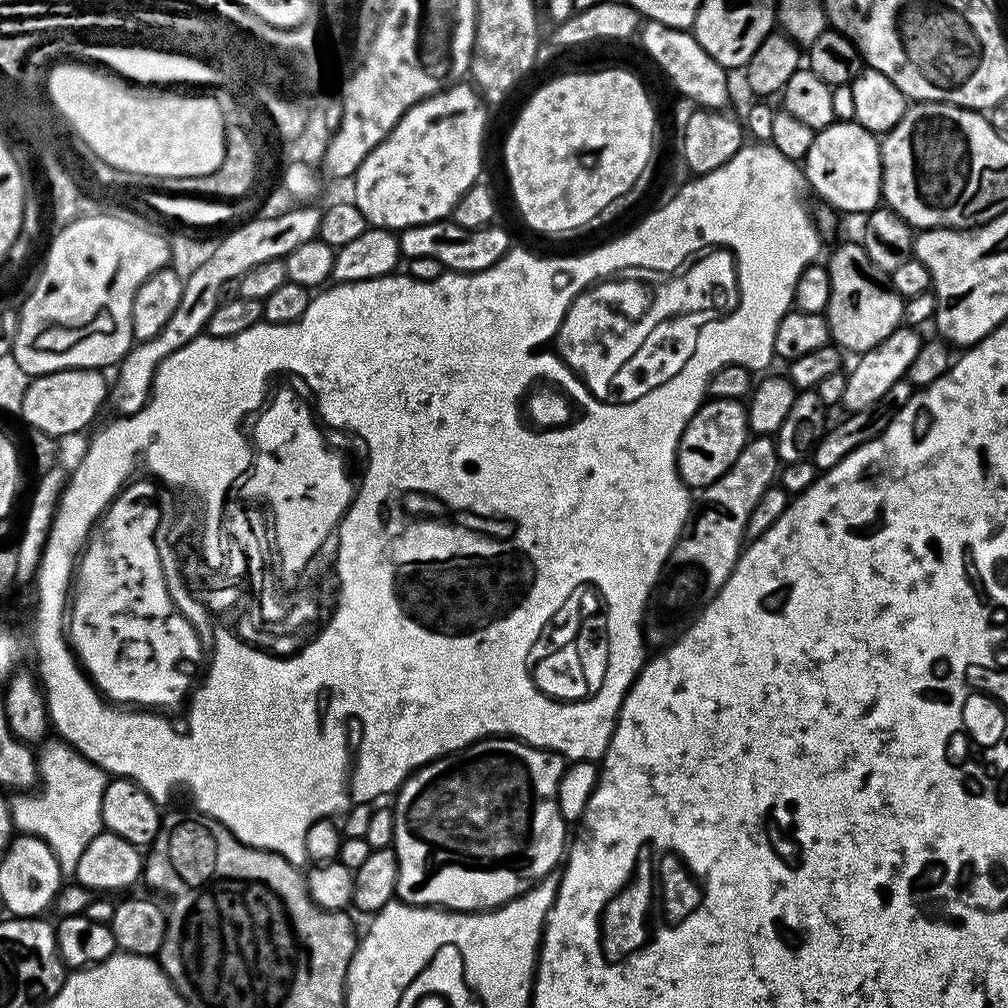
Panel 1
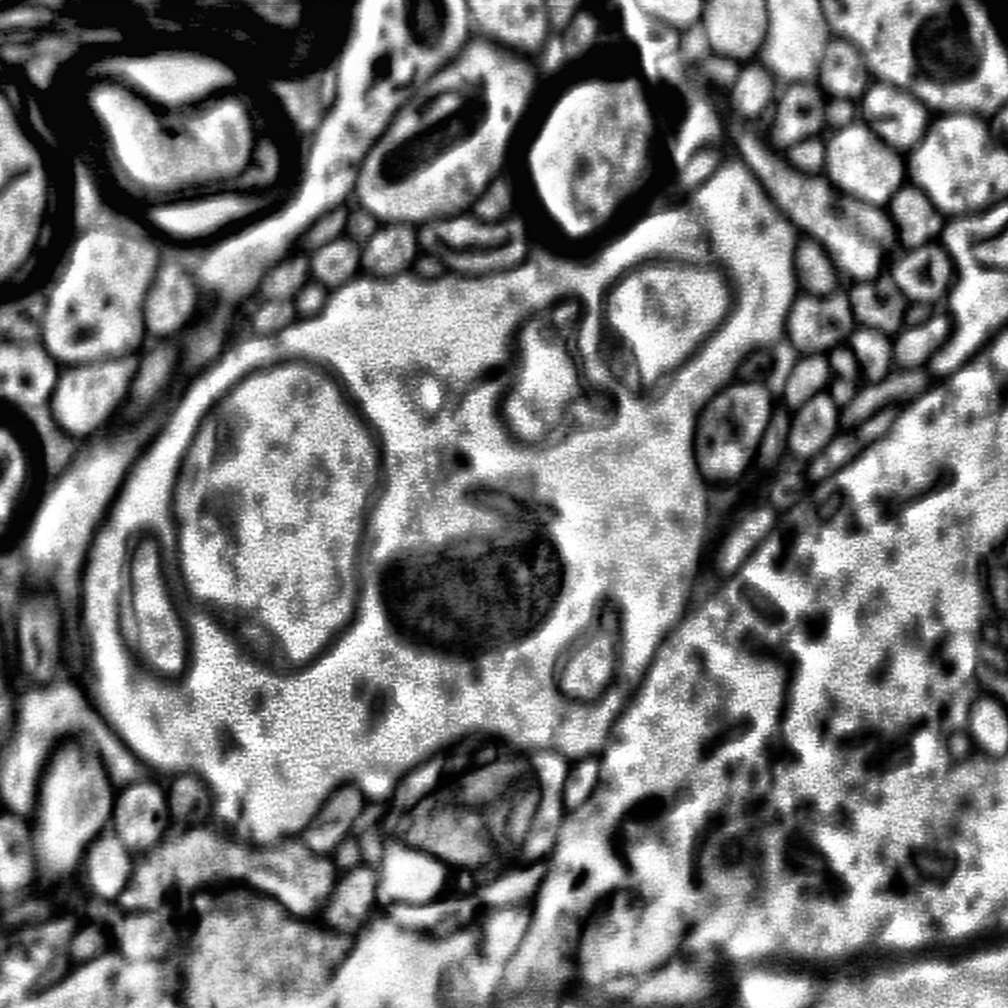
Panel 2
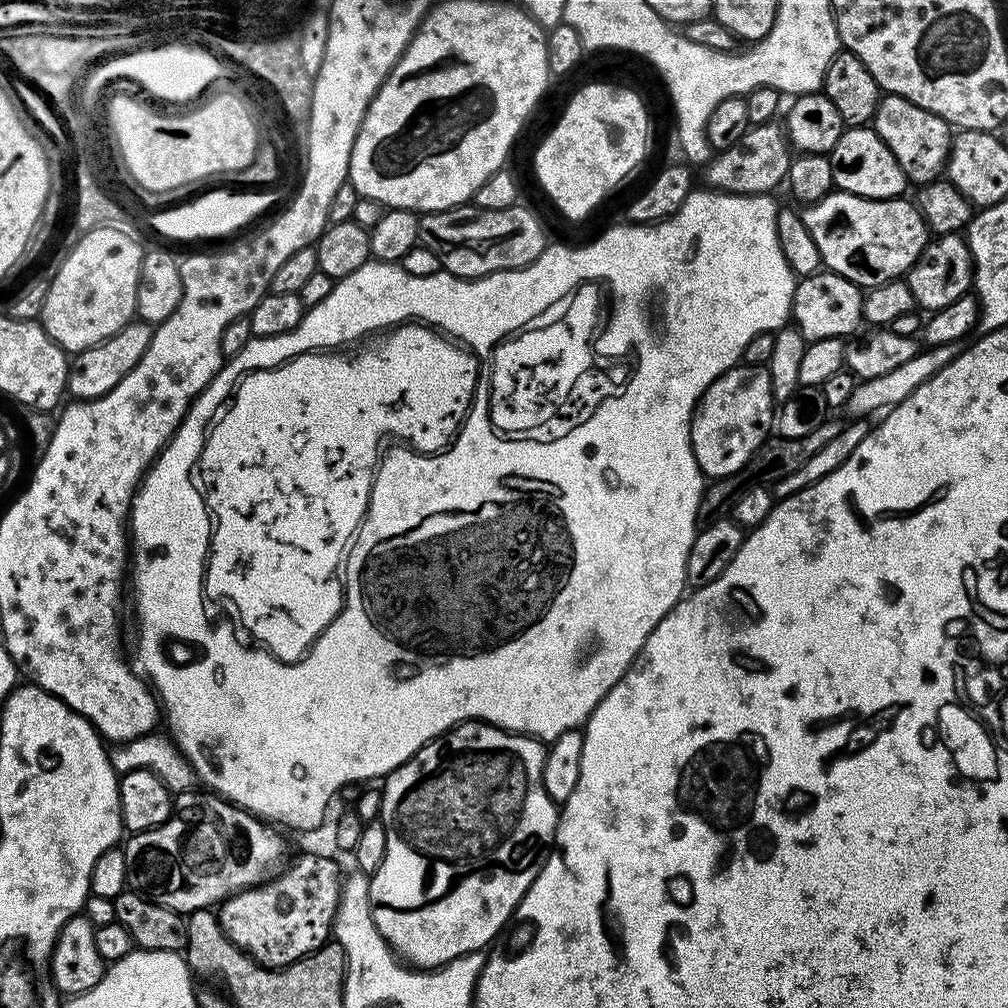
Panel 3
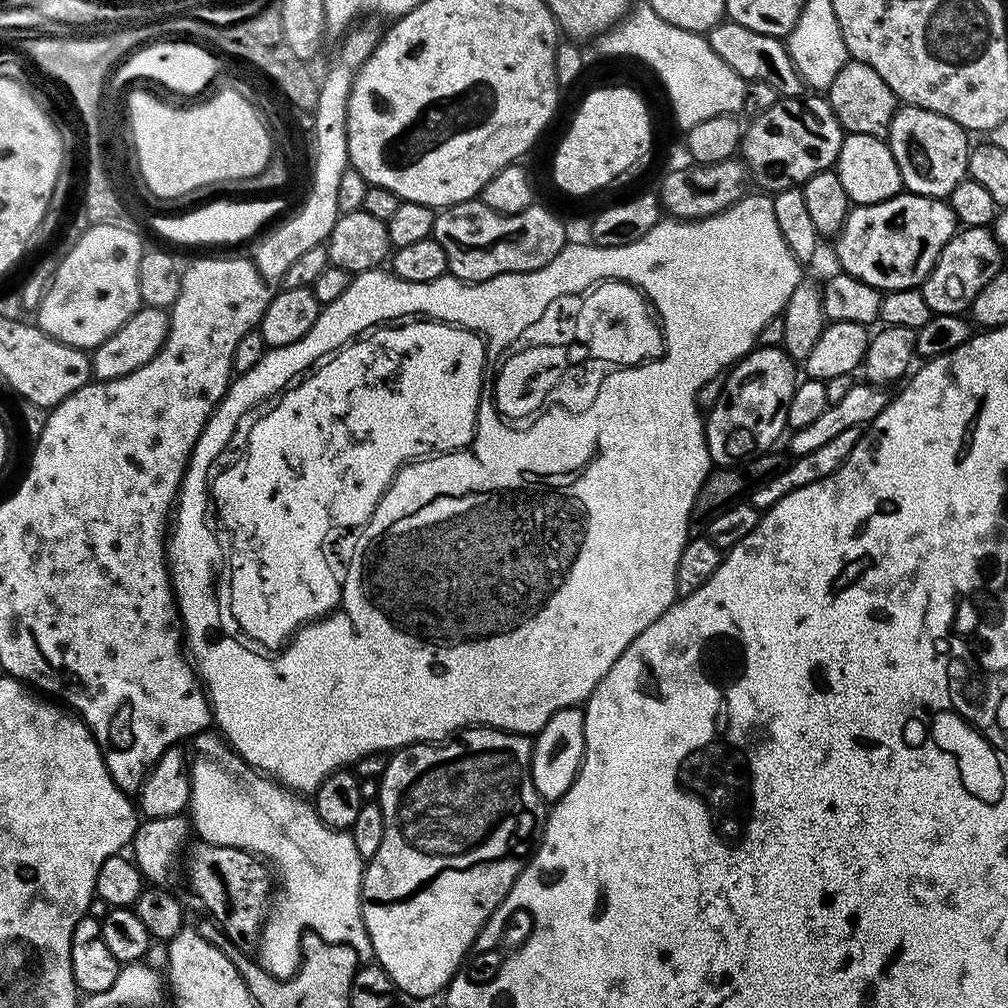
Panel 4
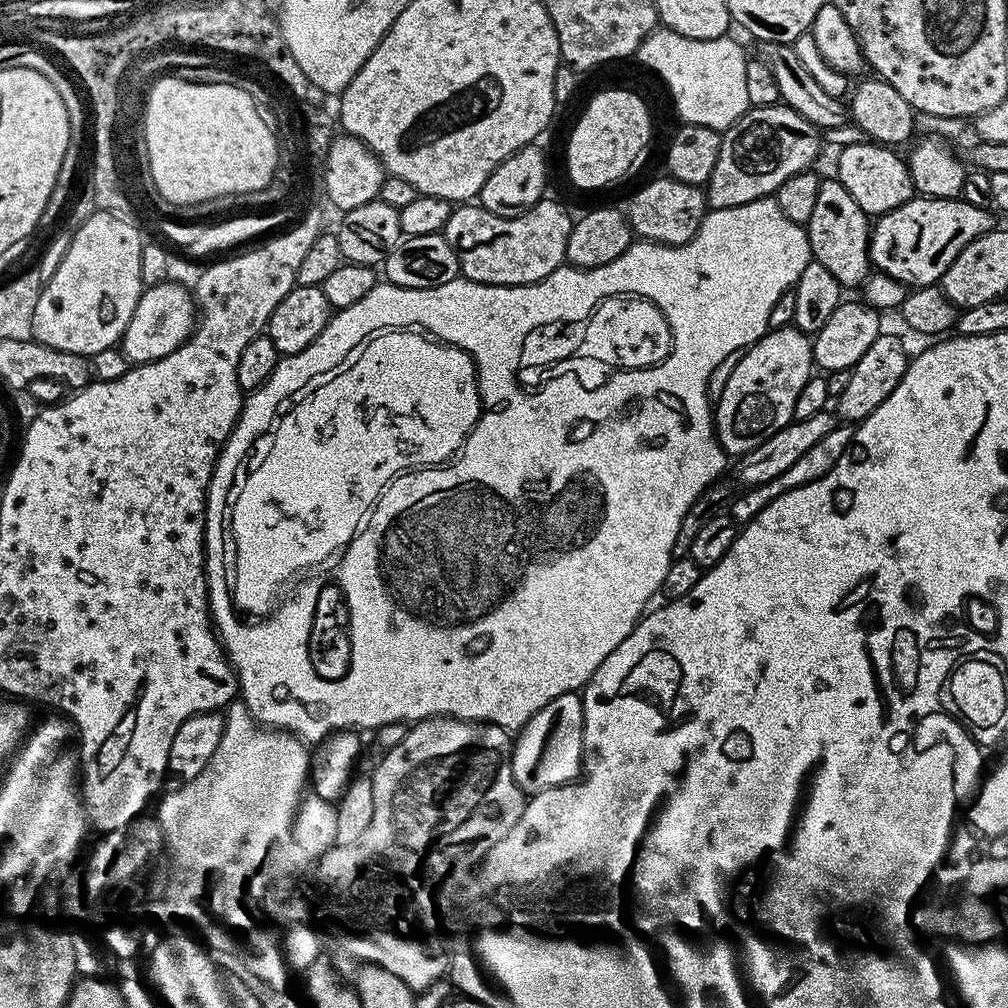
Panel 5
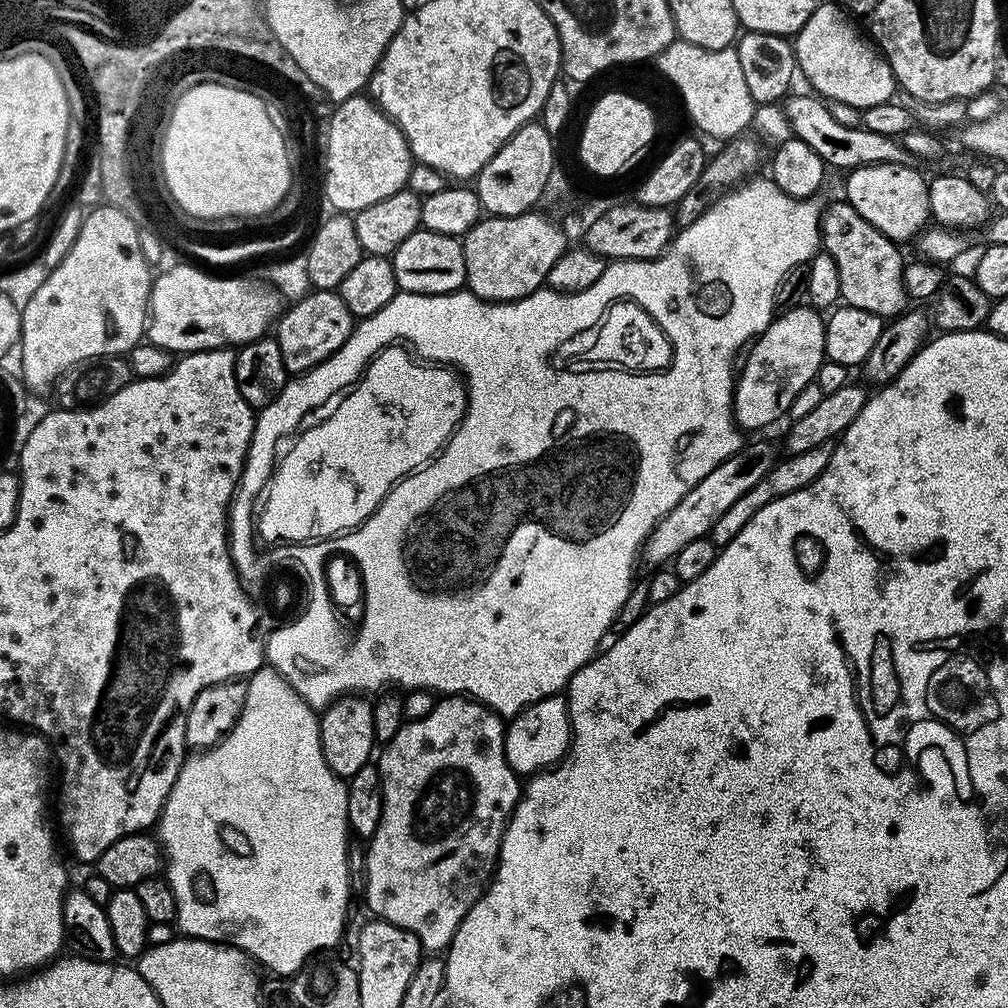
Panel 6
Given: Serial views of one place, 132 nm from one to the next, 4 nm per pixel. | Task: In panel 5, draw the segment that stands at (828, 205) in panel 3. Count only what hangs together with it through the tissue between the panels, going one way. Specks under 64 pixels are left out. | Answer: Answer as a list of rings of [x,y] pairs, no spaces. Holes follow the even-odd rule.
[[[917,195],[871,225],[872,267],[912,288],[935,285],[944,277],[946,270],[950,270],[950,262],[954,262],[954,258],[958,258],[974,238],[997,227],[995,218],[989,209],[970,206],[970,202],[963,198],[939,200],[933,196]]]

